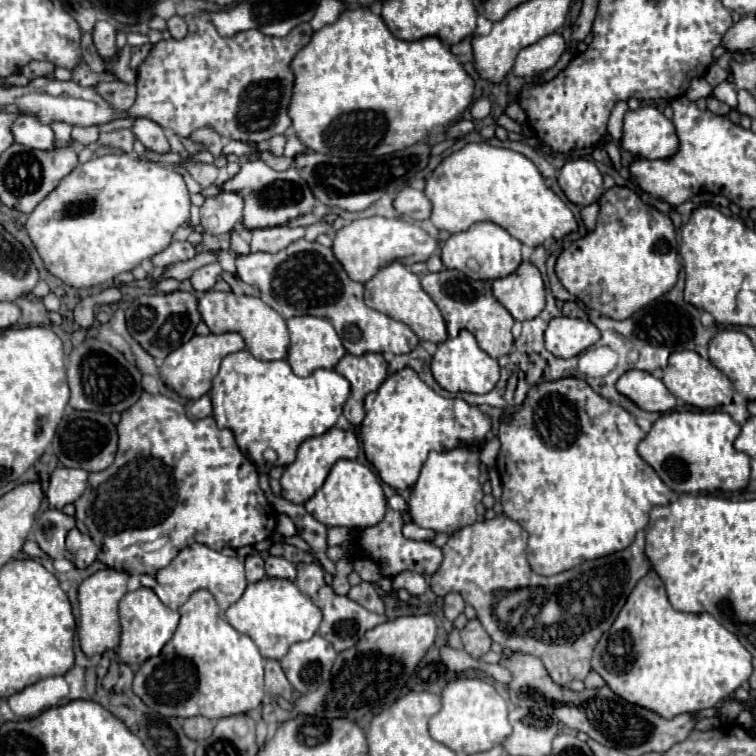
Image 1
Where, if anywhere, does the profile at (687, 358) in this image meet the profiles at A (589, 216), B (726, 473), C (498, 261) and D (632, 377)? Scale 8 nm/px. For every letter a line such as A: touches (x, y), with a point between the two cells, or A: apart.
A: apart
B: touches (708, 409)
C: apart
D: touches (669, 390)

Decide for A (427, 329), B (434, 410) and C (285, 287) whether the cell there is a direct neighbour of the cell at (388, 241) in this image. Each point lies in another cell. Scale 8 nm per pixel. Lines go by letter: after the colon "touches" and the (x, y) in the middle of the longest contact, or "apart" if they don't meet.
A: touches (388, 264)
B: apart
C: touches (343, 267)

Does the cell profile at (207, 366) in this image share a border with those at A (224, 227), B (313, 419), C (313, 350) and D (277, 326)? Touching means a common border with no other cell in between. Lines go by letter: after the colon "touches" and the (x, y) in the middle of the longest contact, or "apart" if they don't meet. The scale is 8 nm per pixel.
A: apart
B: touches (219, 367)
C: apart
D: touches (231, 331)

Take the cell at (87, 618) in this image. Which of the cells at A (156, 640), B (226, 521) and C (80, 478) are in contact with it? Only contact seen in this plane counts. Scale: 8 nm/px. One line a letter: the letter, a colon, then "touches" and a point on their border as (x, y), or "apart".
A: touches (119, 620)
B: touches (119, 570)
C: apart

